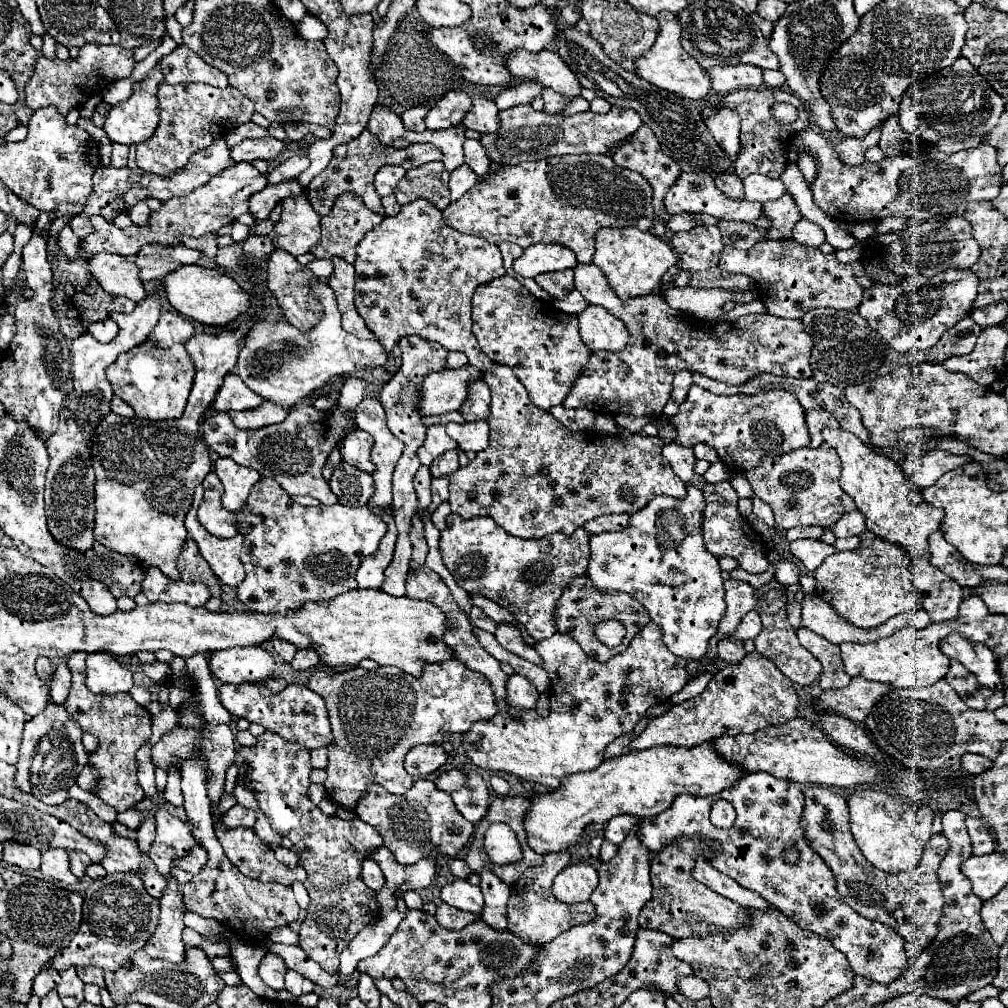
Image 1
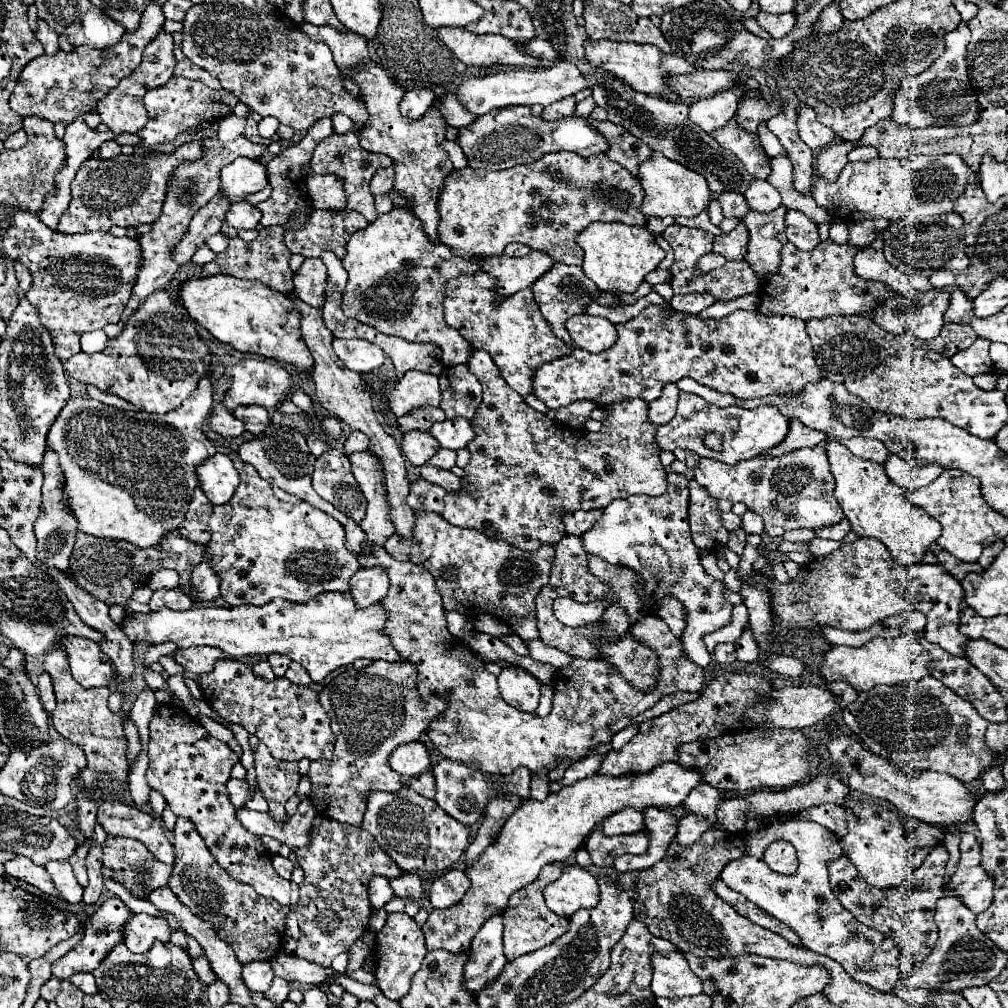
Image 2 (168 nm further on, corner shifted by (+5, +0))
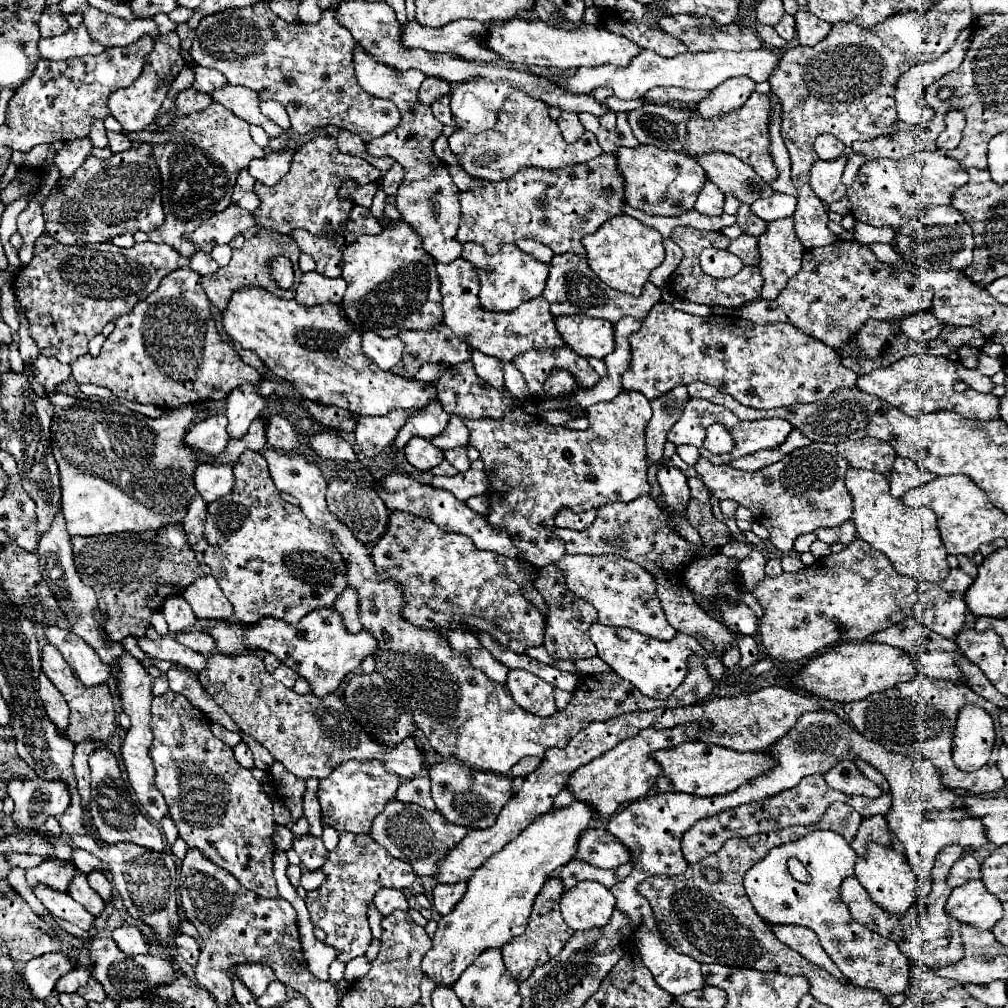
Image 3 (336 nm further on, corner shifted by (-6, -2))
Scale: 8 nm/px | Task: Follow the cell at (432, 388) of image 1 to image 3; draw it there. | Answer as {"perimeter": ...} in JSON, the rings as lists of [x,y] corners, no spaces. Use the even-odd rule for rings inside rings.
{"perimeter":[[[240,289],[232,295],[224,317],[224,331],[244,349],[258,353],[264,365],[280,379],[294,383],[300,397],[324,407],[340,407],[360,415],[386,415],[392,409],[422,409],[436,399],[430,383],[410,381],[382,371],[360,353],[360,331],[352,329],[340,305],[324,303],[302,307],[296,299],[280,299],[266,289]]]}

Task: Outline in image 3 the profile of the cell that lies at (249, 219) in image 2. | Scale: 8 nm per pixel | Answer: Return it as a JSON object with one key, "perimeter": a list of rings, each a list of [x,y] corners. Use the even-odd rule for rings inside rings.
{"perimeter":[[[230,205],[228,209],[224,209],[224,213],[216,213],[208,221],[204,221],[204,225],[200,225],[196,231],[188,233],[188,241],[192,241],[196,249],[210,253],[210,249],[214,249],[216,245],[228,243],[230,239],[234,239],[236,235],[244,233],[254,225],[256,223],[250,211]]]}

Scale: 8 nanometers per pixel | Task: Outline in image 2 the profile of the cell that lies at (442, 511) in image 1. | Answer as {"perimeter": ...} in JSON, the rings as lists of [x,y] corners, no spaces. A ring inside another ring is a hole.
{"perimeter":[[[417,479],[411,485],[411,493],[407,497],[407,505],[413,511],[433,511],[433,513],[441,513],[443,511],[443,497],[445,497],[445,489],[433,483],[427,483],[425,479]]]}

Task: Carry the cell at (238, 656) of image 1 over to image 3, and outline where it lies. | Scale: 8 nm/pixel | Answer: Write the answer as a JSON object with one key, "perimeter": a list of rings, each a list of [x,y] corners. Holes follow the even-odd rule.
{"perimeter":[[[136,637],[136,643],[146,655],[152,655],[152,657],[158,657],[158,659],[164,659],[170,663],[180,663],[180,665],[184,665],[188,669],[196,669],[196,671],[206,667],[204,655],[180,645],[172,637],[160,637],[156,641],[152,641],[148,637]]]}

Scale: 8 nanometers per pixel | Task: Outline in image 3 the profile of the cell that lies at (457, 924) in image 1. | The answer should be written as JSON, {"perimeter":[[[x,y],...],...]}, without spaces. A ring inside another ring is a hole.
{"perimeter":[[[574,801],[570,807],[566,809],[558,809],[554,813],[544,813],[540,815],[534,823],[530,823],[516,839],[512,839],[502,851],[498,851],[496,855],[492,855],[480,869],[474,871],[472,879],[468,881],[468,889],[466,895],[462,897],[462,901],[452,909],[452,913],[444,915],[438,921],[438,929],[432,937],[432,951],[428,951],[422,959],[422,973],[424,977],[430,977],[432,981],[436,981],[440,987],[452,987],[458,977],[462,975],[462,971],[474,963],[474,959],[494,947],[494,949],[502,949],[502,945],[506,945],[508,941],[512,941],[512,937],[518,937],[524,933],[526,925],[528,925],[528,917],[534,905],[536,895],[540,893],[542,885],[546,883],[548,875],[566,865],[568,861],[572,861],[574,853],[576,853],[576,845],[578,845],[578,837],[582,831],[586,831],[588,827],[594,825],[594,809],[586,803]]]}

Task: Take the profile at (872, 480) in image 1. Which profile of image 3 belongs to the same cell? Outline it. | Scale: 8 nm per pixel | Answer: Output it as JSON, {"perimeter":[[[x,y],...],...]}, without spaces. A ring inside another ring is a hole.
{"perimeter":[[[848,469],[846,487],[854,499],[852,521],[858,535],[870,543],[872,549],[882,551],[894,565],[900,575],[914,577],[916,581],[940,583],[946,579],[950,567],[946,563],[946,549],[938,533],[936,513],[928,507],[906,507],[900,499],[890,495],[888,479],[874,471]]]}

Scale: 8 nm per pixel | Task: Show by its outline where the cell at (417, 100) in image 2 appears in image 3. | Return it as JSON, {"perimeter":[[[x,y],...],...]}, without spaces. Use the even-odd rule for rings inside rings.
{"perimeter":[[[426,77],[424,83],[420,85],[420,93],[418,99],[424,105],[430,105],[432,101],[436,101],[440,95],[448,95],[450,93],[450,85],[438,77]]]}

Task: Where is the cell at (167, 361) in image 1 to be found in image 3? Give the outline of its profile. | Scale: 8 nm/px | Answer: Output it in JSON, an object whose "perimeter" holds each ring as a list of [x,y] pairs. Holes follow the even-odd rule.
{"perimeter":[[[190,267],[168,273],[168,277],[160,281],[158,289],[140,301],[132,313],[126,313],[126,317],[114,321],[116,327],[106,337],[98,357],[84,355],[72,363],[72,377],[76,383],[94,383],[110,389],[116,397],[138,403],[152,403],[160,409],[176,409],[188,403],[226,399],[228,393],[232,393],[236,387],[246,383],[254,385],[260,379],[260,373],[248,367],[218,333],[212,303],[208,301],[200,281],[202,277]]]}

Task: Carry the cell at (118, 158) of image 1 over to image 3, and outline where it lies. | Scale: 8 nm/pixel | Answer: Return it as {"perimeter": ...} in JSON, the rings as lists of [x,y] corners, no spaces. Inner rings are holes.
{"perimeter":[[[106,131],[108,135],[108,147],[112,153],[120,153],[120,151],[126,151],[132,147],[132,143],[126,139],[124,133],[112,133],[112,131]]]}

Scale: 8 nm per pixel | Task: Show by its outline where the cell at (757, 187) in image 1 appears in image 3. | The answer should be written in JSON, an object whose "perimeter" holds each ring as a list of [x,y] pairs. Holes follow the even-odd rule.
{"perimeter":[[[774,193],[768,199],[758,199],[750,205],[752,213],[756,213],[756,217],[762,217],[762,221],[770,223],[782,217],[792,217],[796,209],[796,197],[784,195],[784,193]]]}

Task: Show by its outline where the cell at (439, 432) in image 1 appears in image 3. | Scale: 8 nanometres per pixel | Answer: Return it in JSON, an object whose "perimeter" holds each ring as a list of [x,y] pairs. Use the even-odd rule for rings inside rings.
{"perimeter":[[[412,437],[404,447],[404,455],[406,455],[406,461],[420,471],[428,471],[444,459],[444,451],[430,445],[430,441],[422,437]]]}

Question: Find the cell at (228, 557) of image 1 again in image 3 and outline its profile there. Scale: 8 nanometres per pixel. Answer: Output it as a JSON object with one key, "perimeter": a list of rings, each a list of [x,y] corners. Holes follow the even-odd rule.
{"perimeter":[[[212,575],[196,579],[184,591],[184,599],[190,603],[190,607],[198,619],[228,621],[232,617],[232,605],[224,597],[222,589],[218,587],[218,583]]]}

